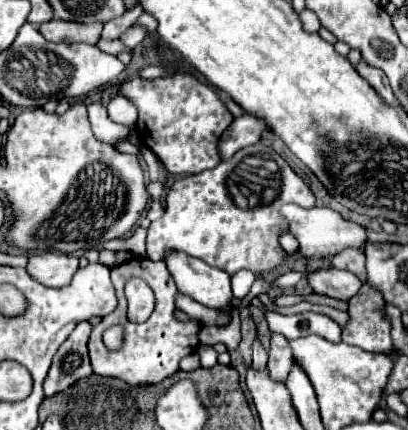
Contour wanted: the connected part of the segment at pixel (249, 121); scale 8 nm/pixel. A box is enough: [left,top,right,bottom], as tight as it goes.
[219,113,269,161]

